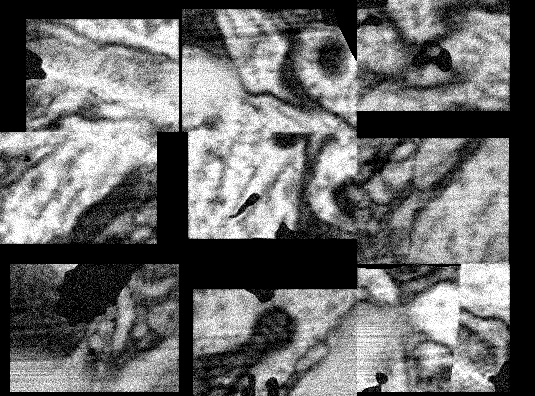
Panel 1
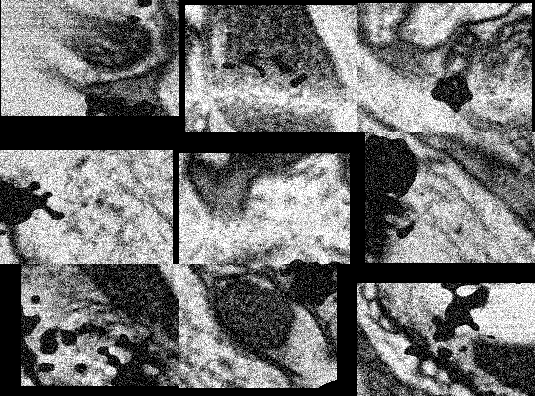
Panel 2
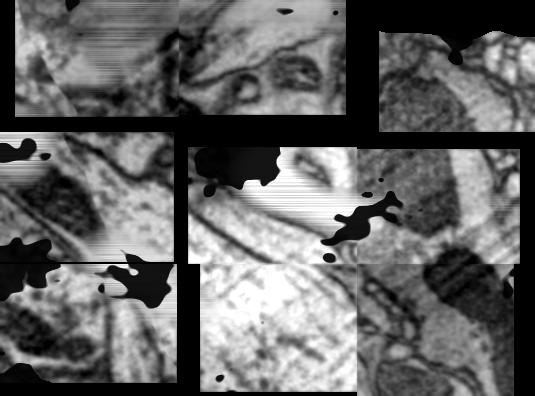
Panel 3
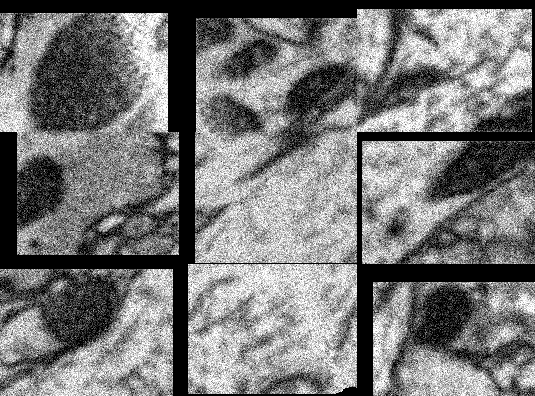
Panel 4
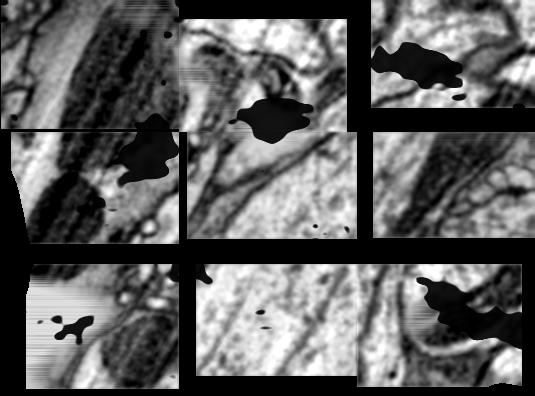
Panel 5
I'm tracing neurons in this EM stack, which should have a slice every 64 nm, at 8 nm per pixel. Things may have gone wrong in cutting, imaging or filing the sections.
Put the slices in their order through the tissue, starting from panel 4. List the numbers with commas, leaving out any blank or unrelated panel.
4, 3, 5, 2, 1

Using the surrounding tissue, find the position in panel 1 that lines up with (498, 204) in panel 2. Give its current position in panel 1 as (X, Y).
(168, 383)

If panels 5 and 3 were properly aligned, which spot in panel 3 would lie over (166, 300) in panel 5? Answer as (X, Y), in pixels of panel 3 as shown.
(380, 348)

